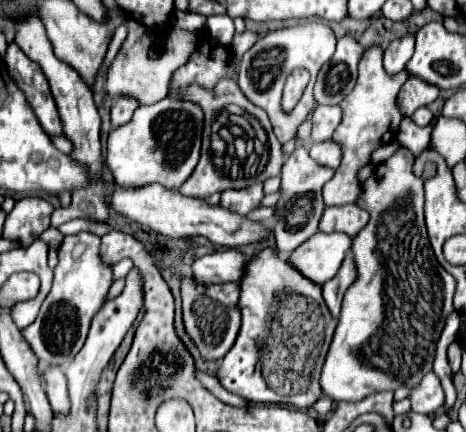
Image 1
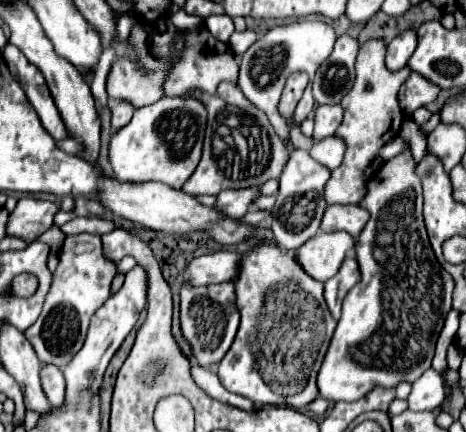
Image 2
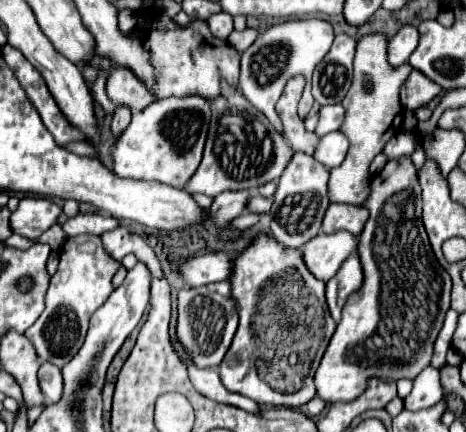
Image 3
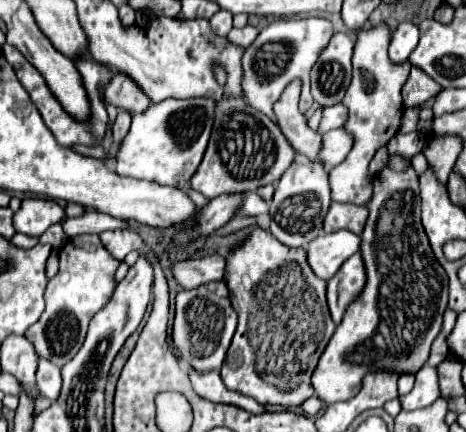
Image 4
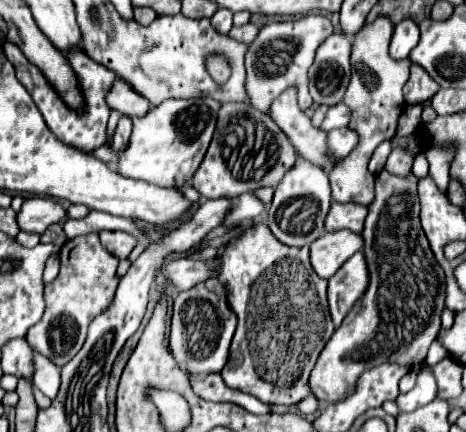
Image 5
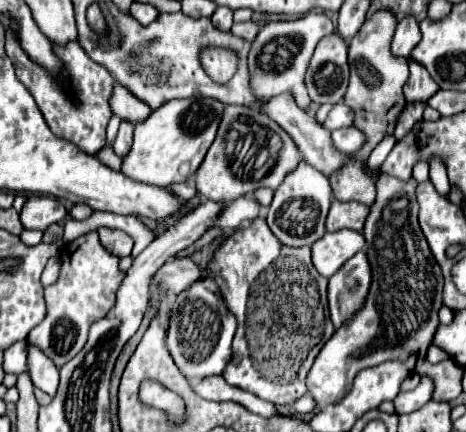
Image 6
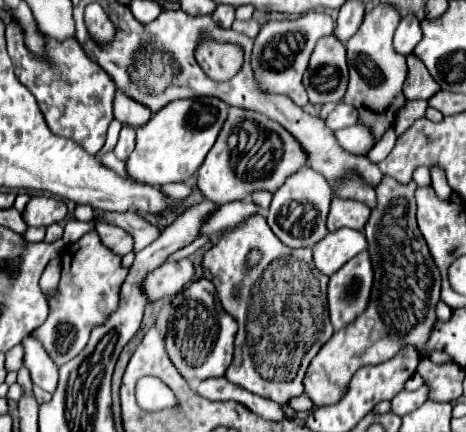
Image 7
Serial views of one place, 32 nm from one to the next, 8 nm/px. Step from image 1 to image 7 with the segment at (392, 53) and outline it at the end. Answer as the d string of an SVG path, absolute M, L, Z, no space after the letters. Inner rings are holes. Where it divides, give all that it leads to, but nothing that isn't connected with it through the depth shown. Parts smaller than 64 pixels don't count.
M406 14L400 22L400 26L396 28L396 34L394 34L396 52L408 56L416 48L416 44L420 42L420 36L422 36L420 20L414 14Z

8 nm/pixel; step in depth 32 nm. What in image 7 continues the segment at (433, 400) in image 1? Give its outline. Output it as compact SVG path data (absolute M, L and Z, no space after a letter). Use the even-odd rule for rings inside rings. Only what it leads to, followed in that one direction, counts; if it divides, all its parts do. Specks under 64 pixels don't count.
M422 386L420 390L416 392L408 392L408 390L402 390L398 392L394 398L392 398L392 412L398 414L398 416L404 416L412 410L416 410L420 404L424 404L424 400L428 398L428 390L426 386Z

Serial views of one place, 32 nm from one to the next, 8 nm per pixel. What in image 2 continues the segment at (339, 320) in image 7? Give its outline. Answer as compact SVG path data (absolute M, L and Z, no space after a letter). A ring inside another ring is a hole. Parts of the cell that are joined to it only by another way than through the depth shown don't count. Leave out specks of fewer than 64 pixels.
M348 254L344 264L340 266L338 274L324 284L324 298L330 308L330 314L340 320L340 308L346 294L360 282L360 266L354 254Z

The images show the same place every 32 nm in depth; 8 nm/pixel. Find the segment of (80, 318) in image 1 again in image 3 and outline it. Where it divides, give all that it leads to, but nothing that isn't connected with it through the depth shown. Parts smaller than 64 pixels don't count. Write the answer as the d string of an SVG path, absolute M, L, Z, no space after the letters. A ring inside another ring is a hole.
M74 236L68 238L60 252L58 272L50 278L46 292L46 308L42 316L26 330L26 338L34 344L36 354L62 368L68 364L80 346L84 344L90 316L108 300L114 290L112 276L116 274L120 262L116 262L104 250L100 236Z

